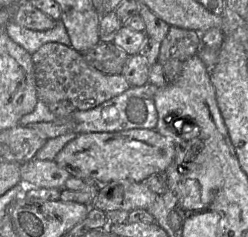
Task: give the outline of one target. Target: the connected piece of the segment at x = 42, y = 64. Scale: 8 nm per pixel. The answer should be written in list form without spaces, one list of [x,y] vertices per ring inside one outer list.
[[[57,42],[42,45],[32,54],[32,61],[37,98],[47,105],[67,100],[76,110],[86,111],[124,93],[130,87],[121,74],[105,75],[89,66],[82,54],[71,46]]]

